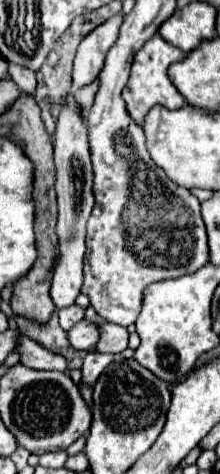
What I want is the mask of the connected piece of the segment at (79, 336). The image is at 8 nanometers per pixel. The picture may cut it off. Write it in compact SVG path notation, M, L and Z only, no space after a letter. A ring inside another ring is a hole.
M87 320L77 322L71 328L71 332L69 332L69 342L77 350L89 350L89 348L93 348L99 338L101 338L101 332L99 332L97 324L87 322Z

